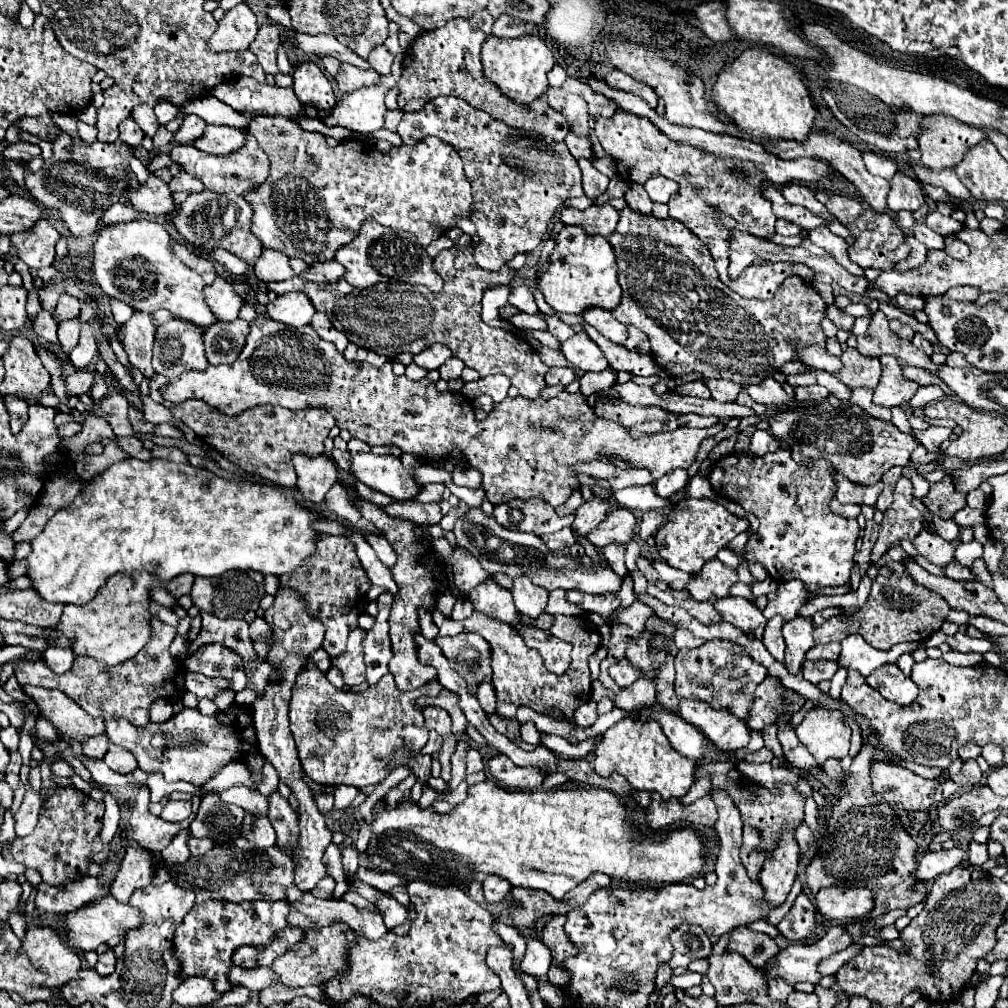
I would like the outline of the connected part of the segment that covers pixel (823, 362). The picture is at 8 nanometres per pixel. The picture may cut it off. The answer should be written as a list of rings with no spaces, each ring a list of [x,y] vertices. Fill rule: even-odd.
[[[818,345],[798,347],[798,359],[808,363],[814,369],[822,369],[828,373],[838,373],[838,369],[842,369],[840,359],[834,355],[828,355],[828,351],[824,347],[818,347]]]

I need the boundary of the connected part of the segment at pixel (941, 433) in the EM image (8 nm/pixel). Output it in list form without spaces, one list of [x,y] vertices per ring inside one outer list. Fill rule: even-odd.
[[[928,427],[926,431],[916,431],[916,439],[918,439],[928,451],[936,451],[936,449],[940,447],[940,443],[950,437],[950,433],[952,433],[950,427]]]

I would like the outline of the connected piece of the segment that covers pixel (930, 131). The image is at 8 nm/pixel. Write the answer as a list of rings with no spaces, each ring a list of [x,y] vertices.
[[[930,115],[920,123],[924,127],[918,135],[918,147],[922,153],[920,161],[934,171],[956,167],[964,153],[984,139],[984,133],[978,127],[970,127],[946,115]]]

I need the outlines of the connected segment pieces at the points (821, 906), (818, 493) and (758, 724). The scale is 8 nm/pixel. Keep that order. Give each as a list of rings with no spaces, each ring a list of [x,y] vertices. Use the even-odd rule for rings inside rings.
[[[828,887],[816,895],[816,911],[826,921],[854,921],[870,915],[874,893],[862,887]]]
[[[780,447],[776,453],[766,453],[764,457],[754,457],[752,453],[734,453],[714,463],[708,481],[720,497],[740,503],[760,521],[756,539],[748,539],[742,551],[744,561],[762,563],[776,583],[800,579],[804,587],[812,593],[824,587],[838,587],[850,581],[850,569],[854,565],[852,555],[856,551],[854,543],[860,537],[860,527],[854,517],[836,515],[828,507],[830,499],[834,497],[834,471],[828,461],[820,459],[818,463],[814,463],[814,467],[804,467],[794,463],[790,451],[784,447]]]
[[[766,677],[754,693],[754,703],[746,723],[750,729],[760,731],[768,725],[774,725],[778,721],[780,711],[800,711],[804,701],[804,697],[800,697],[794,691],[788,691],[776,677]]]

